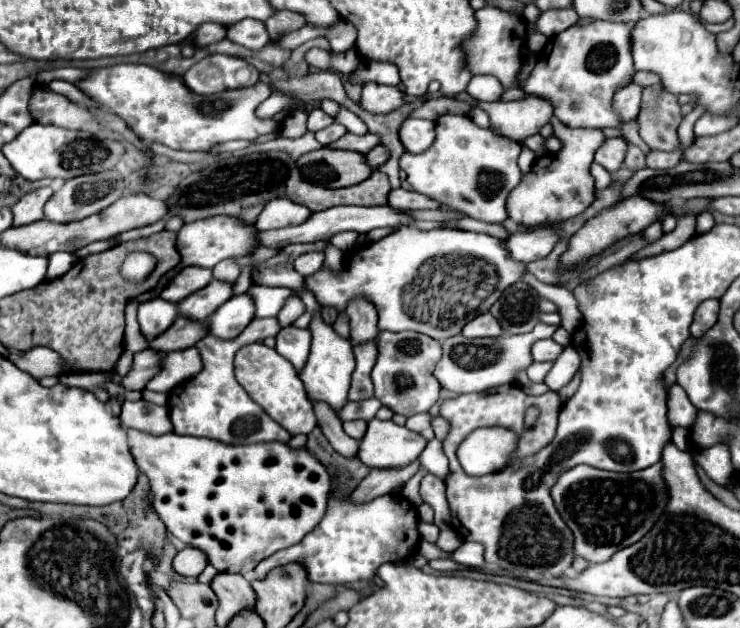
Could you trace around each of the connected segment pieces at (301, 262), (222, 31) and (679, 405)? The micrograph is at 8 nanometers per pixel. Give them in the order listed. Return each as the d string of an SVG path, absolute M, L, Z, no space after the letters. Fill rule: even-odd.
M310 252L310 254L304 254L300 258L296 258L294 262L294 268L298 274L302 274L304 278L318 272L322 268L322 262L324 262L324 254L316 254L316 252Z
M212 22L202 24L202 26L190 36L190 40L192 40L194 44L198 44L200 48L208 48L210 44L216 44L216 42L220 42L220 40L224 40L224 38L226 38L226 28L220 26L220 24L212 24Z
M674 384L670 388L670 392L668 392L668 418L670 418L670 426L690 428L690 424L696 418L696 412L698 410L692 406L692 402L684 394L684 390L680 390L680 386Z

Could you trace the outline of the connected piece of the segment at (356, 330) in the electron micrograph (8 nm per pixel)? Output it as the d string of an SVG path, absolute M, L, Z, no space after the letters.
M360 296L348 302L346 314L350 318L350 340L354 344L360 344L378 336L378 326L376 326L378 312L376 312L376 306L368 298Z

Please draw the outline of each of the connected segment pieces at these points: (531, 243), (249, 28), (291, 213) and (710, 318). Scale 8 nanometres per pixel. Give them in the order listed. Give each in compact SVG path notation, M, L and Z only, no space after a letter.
M536 228L532 232L518 232L506 240L506 246L512 258L524 264L548 256L554 244L556 244L556 236L552 228Z
M240 20L234 26L228 28L228 40L246 46L250 50L262 50L270 40L268 32L264 30L264 24L260 20Z
M278 198L268 202L264 212L256 218L258 230L278 230L286 226L298 226L306 222L312 216L312 210L308 210L302 204L288 202L288 198Z
M712 298L712 300L704 300L696 312L694 312L694 320L690 326L690 334L692 336L700 336L706 328L712 328L714 322L718 320L718 312L720 312L720 300Z

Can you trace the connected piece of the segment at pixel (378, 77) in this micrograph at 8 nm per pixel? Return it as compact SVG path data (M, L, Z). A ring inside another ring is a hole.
M360 62L358 70L352 74L354 82L378 82L378 84L388 84L388 86L398 86L400 78L398 78L398 70L396 66L392 66L390 62Z

